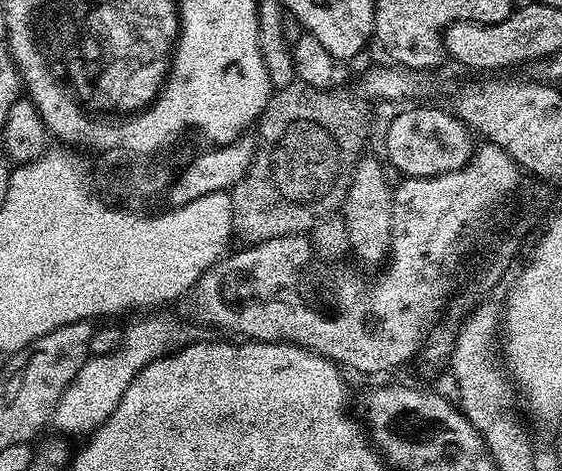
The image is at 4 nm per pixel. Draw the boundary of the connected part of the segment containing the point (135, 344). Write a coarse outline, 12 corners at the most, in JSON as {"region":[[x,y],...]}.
{"region":[[162,319],[127,326],[122,348],[87,359],[54,410],[55,432],[85,436],[132,377],[175,350]]}

